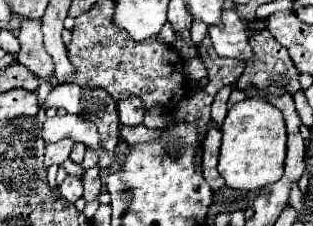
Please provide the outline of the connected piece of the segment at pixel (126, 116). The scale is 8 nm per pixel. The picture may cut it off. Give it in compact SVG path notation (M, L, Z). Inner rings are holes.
M129 96L125 100L121 100L117 104L117 112L119 112L119 120L121 124L127 124L127 126L137 126L143 122L143 102L137 98L137 96Z

